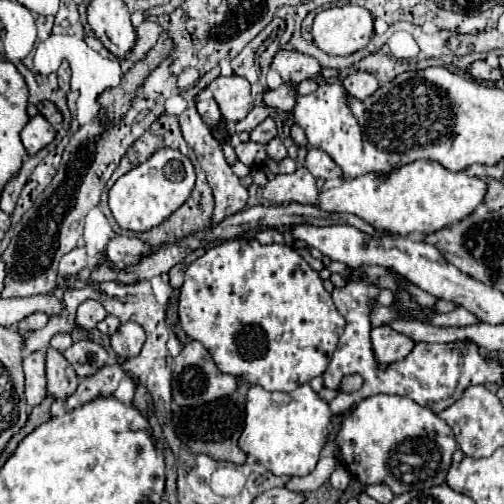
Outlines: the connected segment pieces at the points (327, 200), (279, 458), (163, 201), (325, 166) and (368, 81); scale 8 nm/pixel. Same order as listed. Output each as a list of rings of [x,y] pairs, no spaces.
[[[412,162],[396,168],[388,176],[366,174],[344,180],[340,186],[320,192],[320,208],[326,212],[354,214],[374,228],[396,234],[430,234],[466,218],[484,200],[486,184],[466,172],[450,172],[436,162]]]
[[[302,384],[294,392],[268,392],[262,386],[250,386],[246,426],[238,446],[274,476],[306,476],[314,470],[320,450],[324,448],[330,418],[332,412],[328,404],[318,398],[310,384]]]
[[[162,148],[154,152],[146,162],[134,166],[116,180],[110,190],[108,204],[120,228],[144,232],[162,224],[176,208],[180,208],[188,200],[194,188],[194,180],[196,176],[192,162],[176,148]]]
[[[318,148],[308,150],[304,164],[314,178],[322,178],[322,180],[336,180],[336,178],[340,180],[342,178],[342,172],[336,166],[336,162],[326,152],[322,152]]]
[[[354,72],[342,80],[342,86],[348,92],[348,96],[352,96],[356,100],[366,100],[368,96],[372,96],[378,90],[378,80],[372,74]]]

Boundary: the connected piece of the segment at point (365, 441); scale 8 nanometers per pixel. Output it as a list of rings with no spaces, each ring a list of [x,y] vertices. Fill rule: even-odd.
[[[376,394],[364,398],[344,420],[340,432],[334,440],[340,448],[340,458],[344,468],[356,476],[364,486],[370,484],[386,484],[396,496],[412,490],[412,488],[432,488],[446,482],[446,472],[452,464],[452,454],[458,448],[452,428],[438,418],[430,408],[416,404],[410,398],[398,394]]]

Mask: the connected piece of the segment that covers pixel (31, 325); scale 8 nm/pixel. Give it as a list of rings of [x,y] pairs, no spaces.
[[[36,312],[36,314],[26,316],[22,322],[18,322],[18,330],[20,330],[20,334],[32,332],[32,330],[40,330],[40,328],[46,326],[46,322],[48,322],[48,316],[42,314],[42,312]]]

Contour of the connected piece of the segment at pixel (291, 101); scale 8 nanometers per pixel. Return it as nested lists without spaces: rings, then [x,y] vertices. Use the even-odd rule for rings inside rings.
[[[284,84],[284,86],[276,88],[276,90],[268,90],[268,92],[264,94],[264,102],[266,102],[268,106],[274,106],[274,108],[278,108],[278,110],[288,112],[288,110],[292,110],[294,104],[296,104],[296,88],[294,88],[292,84]]]

